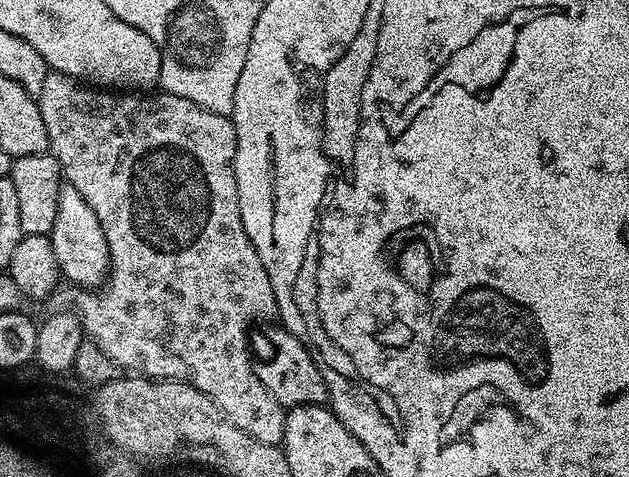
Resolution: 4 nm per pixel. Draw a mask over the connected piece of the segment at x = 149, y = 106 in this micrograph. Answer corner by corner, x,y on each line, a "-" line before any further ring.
57,72
47,73
44,88
36,96
40,116
44,116
44,128
50,141
49,153
58,159
63,179
84,196
88,208
96,212
96,220
100,220
100,228
104,228
104,236
108,240
110,253
110,272
105,283
93,292
82,292
78,298
76,313
82,319
82,329
98,345
116,360
116,364
126,372
137,372
147,378
172,378
176,382
187,382
204,392
218,405
244,432
248,432
256,440
269,446
278,446
284,436
286,410
260,384
260,376
256,376
254,363
250,353
248,335
255,325
254,318
266,318
275,313
274,293
268,280
268,272
264,264
260,264
260,256
248,240
248,232
244,232
244,220
240,216
240,200
234,175
234,157
236,156
236,128
233,121
225,114
217,114
211,110
200,108
192,100
184,100
175,94
165,92
111,92
106,88
95,88
83,84
76,78

